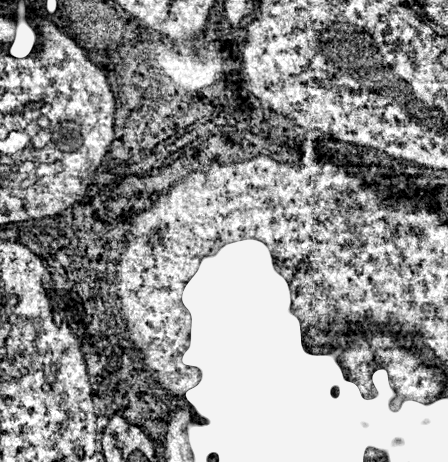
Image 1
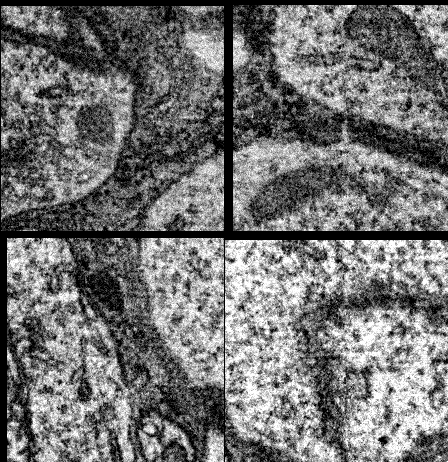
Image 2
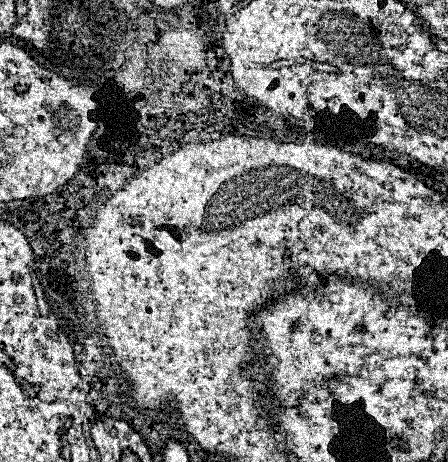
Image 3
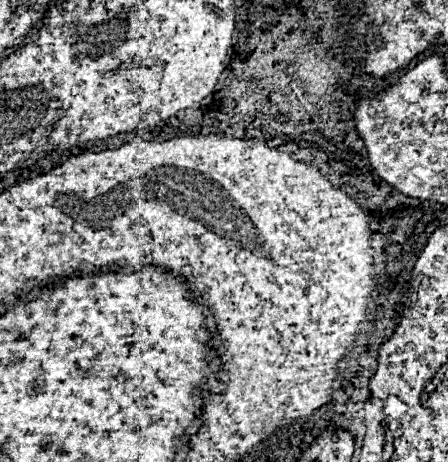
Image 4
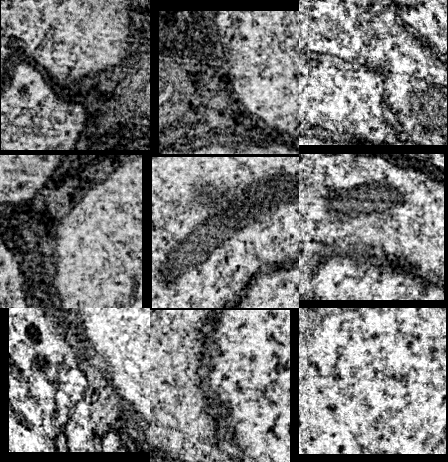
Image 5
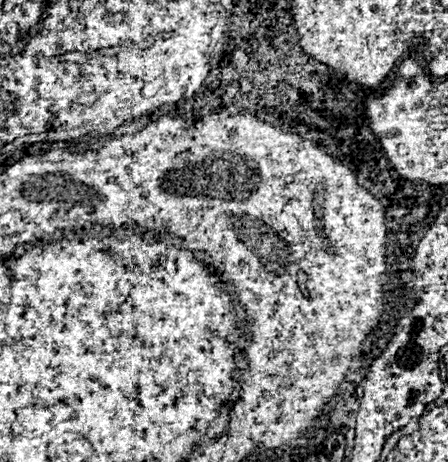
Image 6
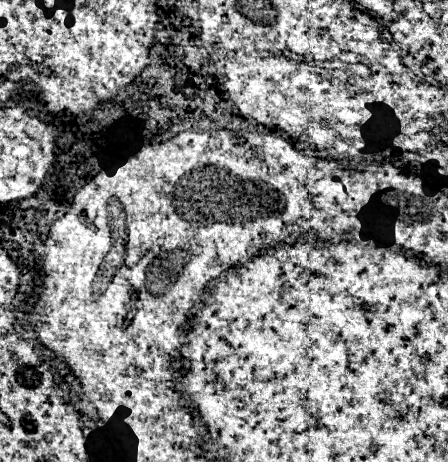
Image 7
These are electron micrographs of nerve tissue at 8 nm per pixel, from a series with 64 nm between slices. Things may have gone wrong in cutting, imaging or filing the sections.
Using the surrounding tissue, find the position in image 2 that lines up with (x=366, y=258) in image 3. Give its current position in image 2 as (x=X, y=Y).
(x=399, y=257)

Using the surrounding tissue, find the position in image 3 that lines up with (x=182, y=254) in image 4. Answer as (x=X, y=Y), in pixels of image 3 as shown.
(x=265, y=254)

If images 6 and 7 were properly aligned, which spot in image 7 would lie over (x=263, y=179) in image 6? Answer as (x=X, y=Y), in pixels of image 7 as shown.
(x=176, y=197)

